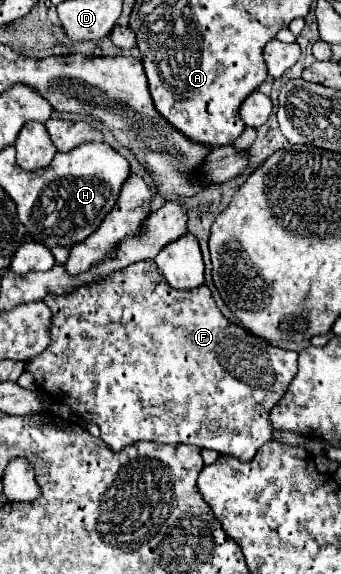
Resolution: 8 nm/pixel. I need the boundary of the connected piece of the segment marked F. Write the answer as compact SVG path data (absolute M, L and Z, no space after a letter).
M143 260L143 262L131 264L123 270L105 274L97 282L83 284L69 294L47 294L43 302L49 306L49 310L53 314L53 318L51 318L51 344L39 356L25 362L25 370L29 374L33 374L37 388L43 390L47 396L51 396L55 402L67 404L71 408L71 412L75 416L79 416L81 420L97 424L101 430L101 440L113 452L119 452L121 448L125 448L133 442L139 442L139 440L153 440L153 442L163 442L163 444L165 442L167 444L195 444L199 448L211 448L211 450L217 450L219 454L229 454L229 456L235 456L235 458L247 462L255 456L259 446L273 440L275 428L269 420L269 412L283 398L293 376L297 374L297 352L271 346L269 342L265 342L265 340L249 334L241 326L229 322L215 306L215 300L211 298L211 290L205 284L199 288L193 288L191 292L189 290L173 290L163 280L163 276L159 276L155 262Z

